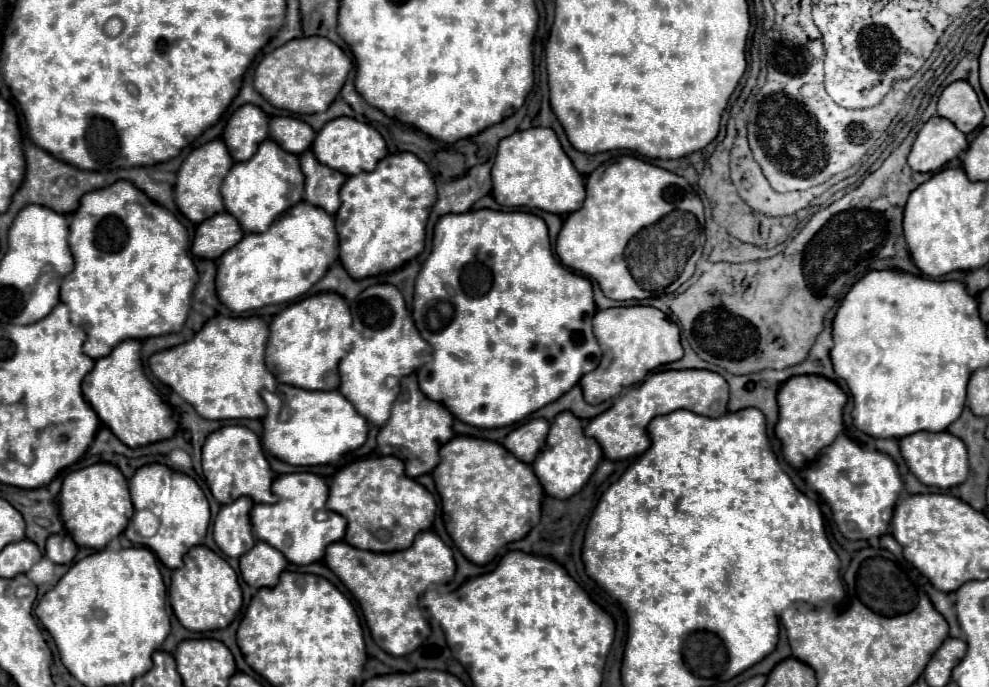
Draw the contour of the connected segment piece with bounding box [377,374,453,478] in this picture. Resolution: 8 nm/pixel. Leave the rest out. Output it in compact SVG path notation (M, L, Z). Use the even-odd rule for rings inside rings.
M409 374L399 380L401 392L393 402L387 424L377 434L377 452L381 456L397 456L407 464L407 476L417 478L429 474L439 464L439 448L453 438L453 416L435 400L429 400L417 386L417 376Z

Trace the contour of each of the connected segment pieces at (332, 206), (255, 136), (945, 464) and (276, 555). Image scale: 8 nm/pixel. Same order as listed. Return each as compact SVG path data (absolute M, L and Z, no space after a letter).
M311 150L299 156L305 174L305 202L335 214L339 210L339 188L345 182L345 174L321 164Z
M243 104L233 112L223 130L223 142L227 144L233 160L249 160L255 148L269 136L269 116L253 104Z
M915 432L911 436L905 436L899 440L901 446L901 454L909 466L909 470L927 486L935 486L941 490L959 486L969 472L969 464L967 464L967 448L965 444L949 434L949 432Z
M261 540L255 544L255 548L251 548L251 552L239 558L241 576L253 588L275 586L285 566L285 556L277 548L271 548L267 542Z

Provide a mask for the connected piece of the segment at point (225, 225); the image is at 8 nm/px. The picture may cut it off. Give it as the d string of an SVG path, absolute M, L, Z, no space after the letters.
M221 212L203 220L197 226L191 252L201 258L217 260L227 248L235 246L241 238L243 230L239 222L229 212Z

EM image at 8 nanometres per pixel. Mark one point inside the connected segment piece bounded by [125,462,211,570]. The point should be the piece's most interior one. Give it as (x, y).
(175, 498)

